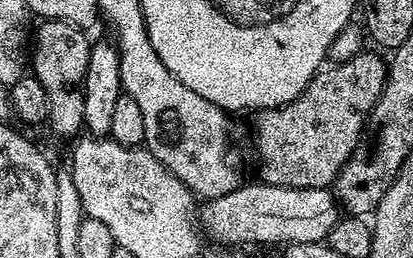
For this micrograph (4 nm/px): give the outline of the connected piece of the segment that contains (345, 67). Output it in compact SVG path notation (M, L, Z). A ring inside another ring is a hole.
M361 52L350 60L330 66L317 70L310 84L293 102L274 110L261 110L255 115L256 158L260 161L259 181L269 182L271 186L294 188L331 187L346 160L350 160L352 153L361 145L366 134L368 115L380 99L380 93L384 91L384 81L388 79L385 59L380 59L376 54Z

